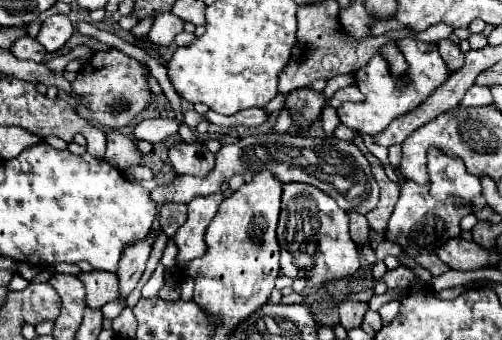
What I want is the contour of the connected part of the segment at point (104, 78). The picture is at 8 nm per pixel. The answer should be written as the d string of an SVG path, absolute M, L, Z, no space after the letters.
M117 48L99 50L93 54L93 58L89 58L87 64L83 64L83 70L71 82L73 100L77 104L77 114L85 122L97 128L123 130L129 124L133 124L135 118L153 100L147 80L149 80L149 68L143 62L119 52Z

